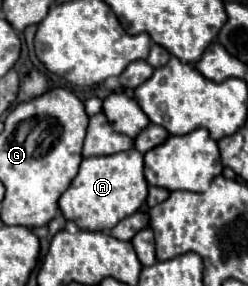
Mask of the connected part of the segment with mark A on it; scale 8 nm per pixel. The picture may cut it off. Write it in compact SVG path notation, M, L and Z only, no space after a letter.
M129 149L129 151L121 151L115 155L105 155L105 157L89 157L83 159L79 175L71 181L69 189L61 195L59 199L59 207L65 215L67 221L73 221L79 229L93 229L93 231L111 231L121 219L133 215L135 211L139 211L147 199L147 181L143 175L143 153L139 153L137 149Z

